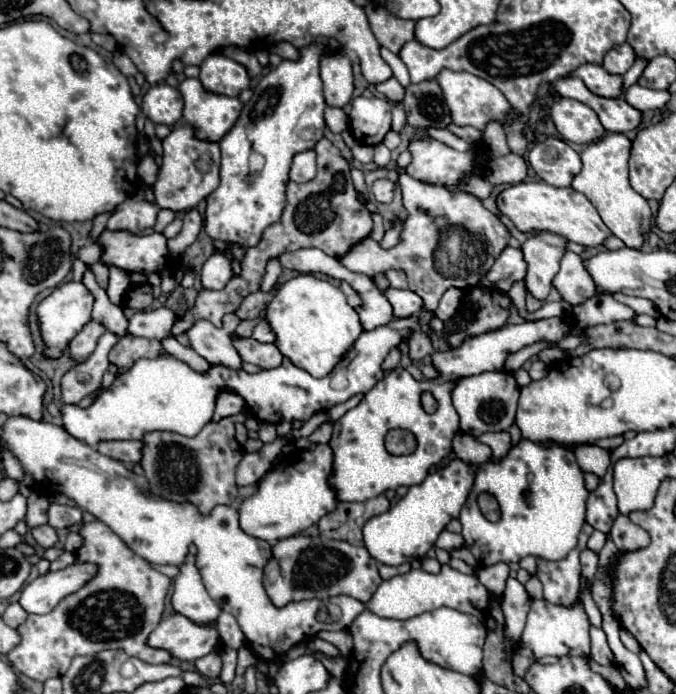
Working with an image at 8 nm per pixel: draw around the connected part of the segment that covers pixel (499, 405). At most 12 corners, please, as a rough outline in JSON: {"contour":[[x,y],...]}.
{"contour":[[511,372],[461,378],[453,406],[461,426],[507,430],[519,386]]}

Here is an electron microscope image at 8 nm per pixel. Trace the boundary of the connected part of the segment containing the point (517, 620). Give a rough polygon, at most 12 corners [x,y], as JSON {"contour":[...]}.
{"contour":[[517,578],[501,598],[507,642],[521,638],[531,598]]}

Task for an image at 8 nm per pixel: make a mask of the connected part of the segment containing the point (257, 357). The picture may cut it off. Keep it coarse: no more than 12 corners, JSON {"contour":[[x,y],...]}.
{"contour":[[233,340],[243,362],[263,370],[283,362],[275,344]]}

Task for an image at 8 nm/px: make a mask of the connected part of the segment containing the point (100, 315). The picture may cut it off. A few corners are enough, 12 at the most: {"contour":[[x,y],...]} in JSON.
{"contour":[[89,266],[83,284],[95,296],[93,320],[125,336],[127,318],[97,286]]}

